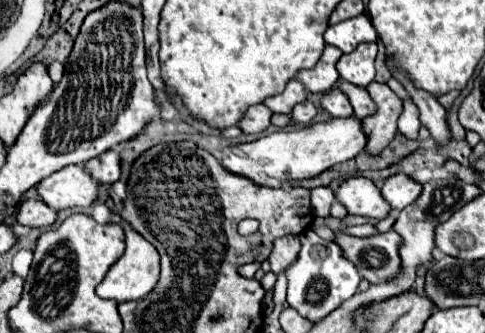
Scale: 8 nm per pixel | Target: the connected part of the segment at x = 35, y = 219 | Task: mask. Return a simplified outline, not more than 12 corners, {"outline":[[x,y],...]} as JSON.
{"outline":[[25,200],[17,222],[29,228],[53,224],[57,212],[41,200]]}

